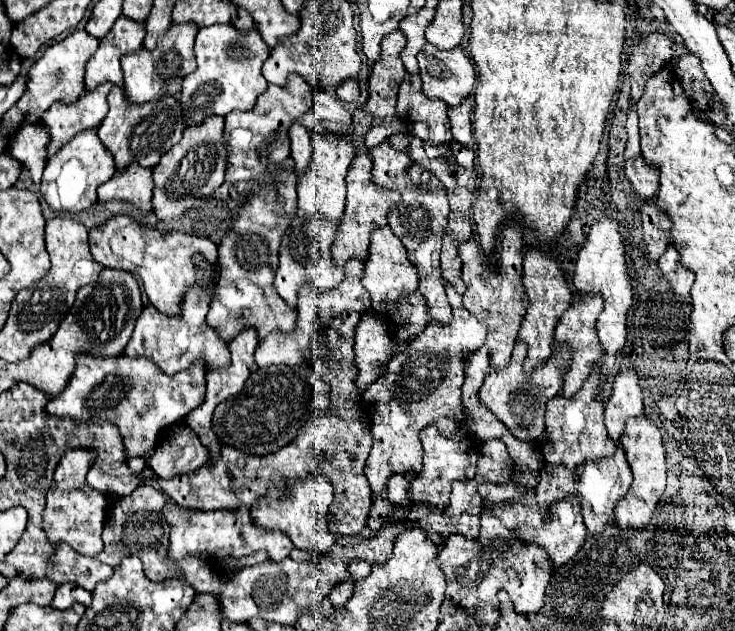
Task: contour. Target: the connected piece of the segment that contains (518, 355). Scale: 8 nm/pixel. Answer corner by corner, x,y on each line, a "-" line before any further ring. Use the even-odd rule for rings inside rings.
517,341
513,347
513,355
511,361
505,369
499,371
491,371
481,387
481,403
487,405
505,425
507,429
521,441
537,441
545,431
545,405
551,397
555,397
561,391
563,385
563,373
565,369
569,369
569,361
571,361
571,351
565,347
557,347
553,349
553,353
549,355
549,361
545,361
541,367
533,369
529,375
525,375
523,371
523,359
527,353
527,345

